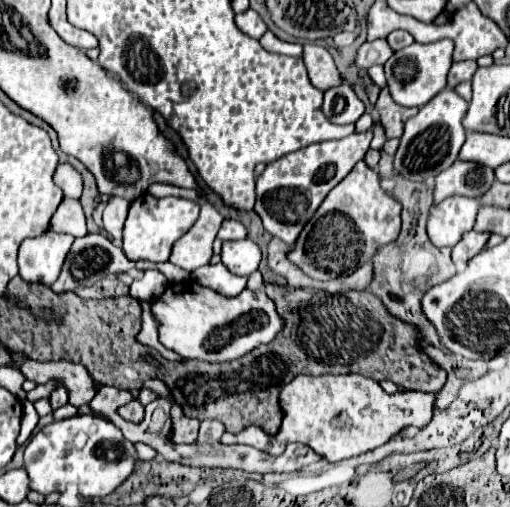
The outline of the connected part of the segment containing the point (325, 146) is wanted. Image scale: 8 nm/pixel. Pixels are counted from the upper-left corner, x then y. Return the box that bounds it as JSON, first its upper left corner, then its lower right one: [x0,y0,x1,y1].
[254,130,372,246]

